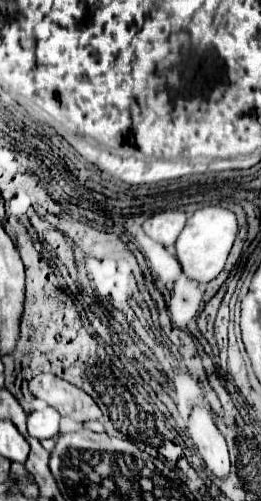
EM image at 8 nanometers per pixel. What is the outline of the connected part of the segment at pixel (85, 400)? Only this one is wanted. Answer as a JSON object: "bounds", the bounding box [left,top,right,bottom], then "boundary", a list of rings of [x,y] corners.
{"bounds":[29,374,101,424],"boundary":[[[51,374],[35,376],[29,382],[29,390],[35,398],[41,398],[53,406],[61,416],[67,416],[79,424],[101,418],[101,410],[89,394]]]}

